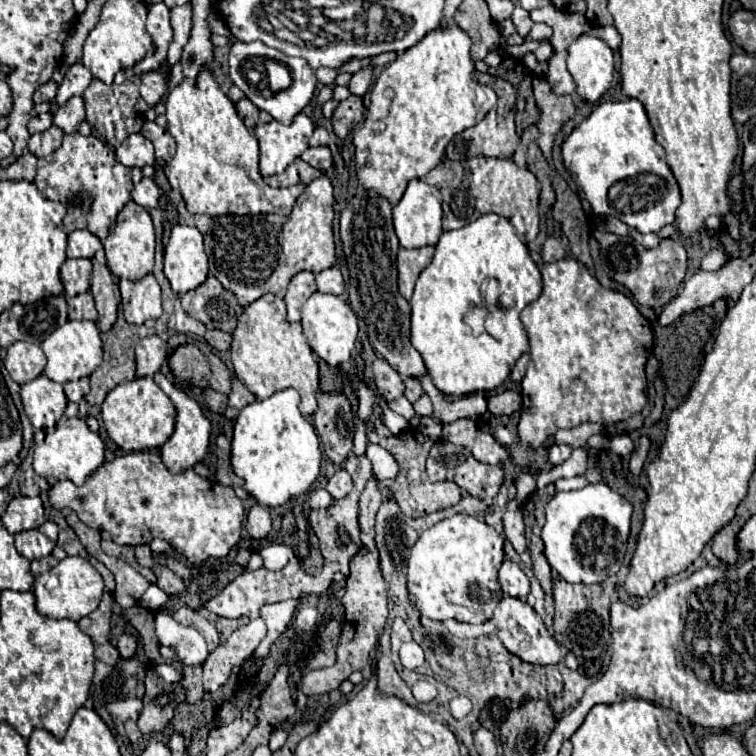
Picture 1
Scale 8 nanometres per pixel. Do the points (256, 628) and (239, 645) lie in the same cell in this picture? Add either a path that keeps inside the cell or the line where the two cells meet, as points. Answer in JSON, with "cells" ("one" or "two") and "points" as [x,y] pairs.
{"cells":"one","points":[[245,634]]}

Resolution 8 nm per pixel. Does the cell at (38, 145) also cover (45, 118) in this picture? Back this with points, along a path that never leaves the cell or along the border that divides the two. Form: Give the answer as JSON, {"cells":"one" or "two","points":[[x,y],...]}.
{"cells":"two","points":[[31,134],[46,131],[53,124]]}

